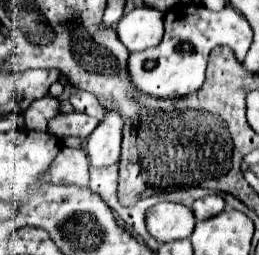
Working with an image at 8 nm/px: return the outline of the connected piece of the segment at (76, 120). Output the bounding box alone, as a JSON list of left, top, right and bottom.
[50,112,100,138]

